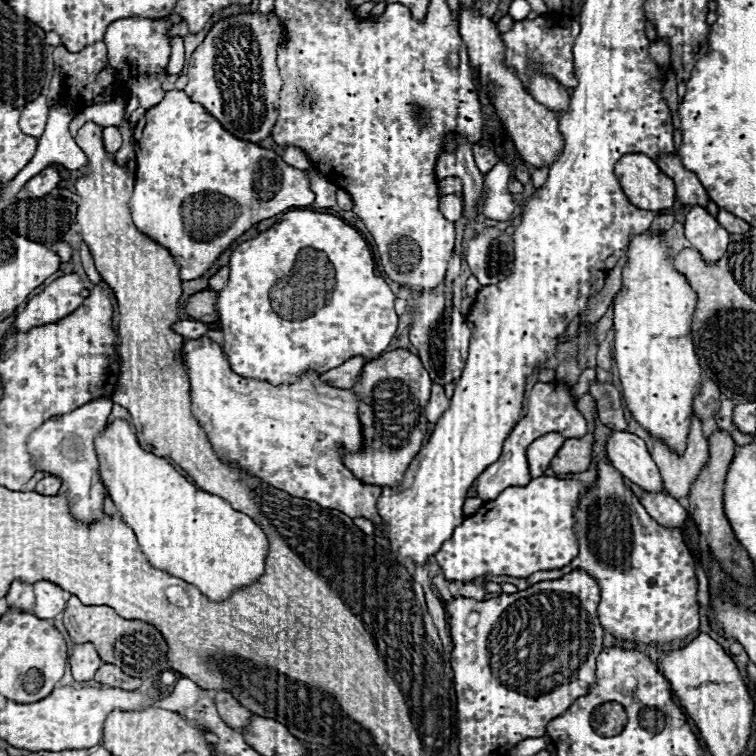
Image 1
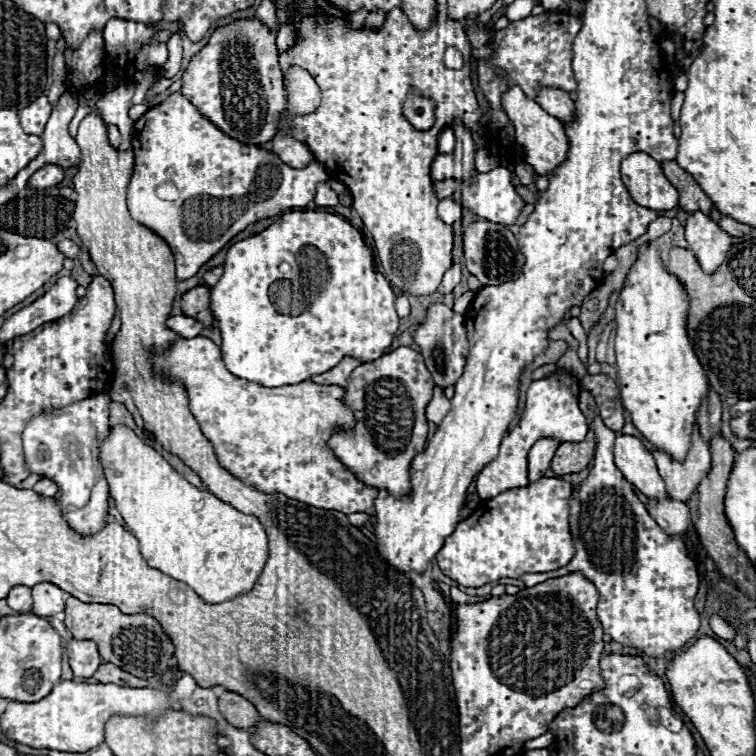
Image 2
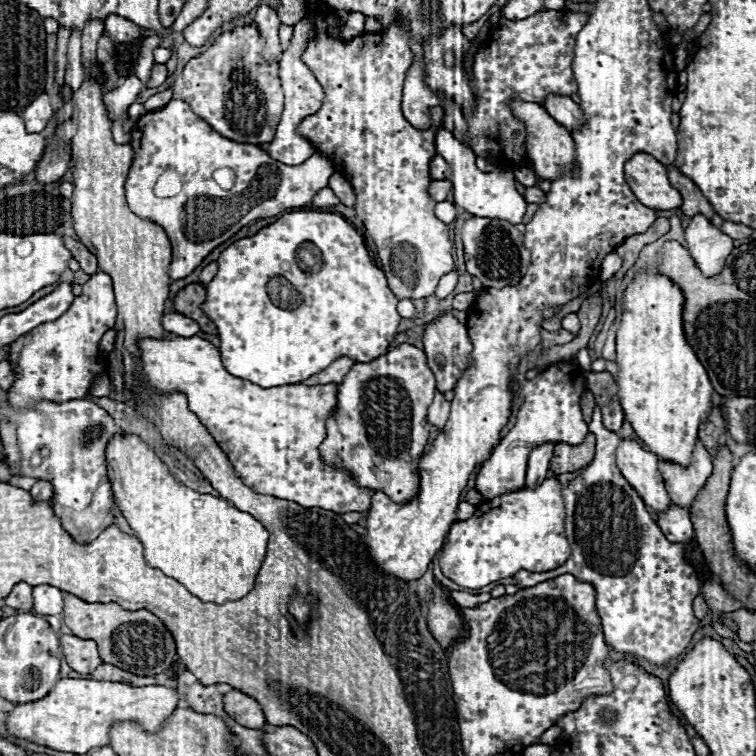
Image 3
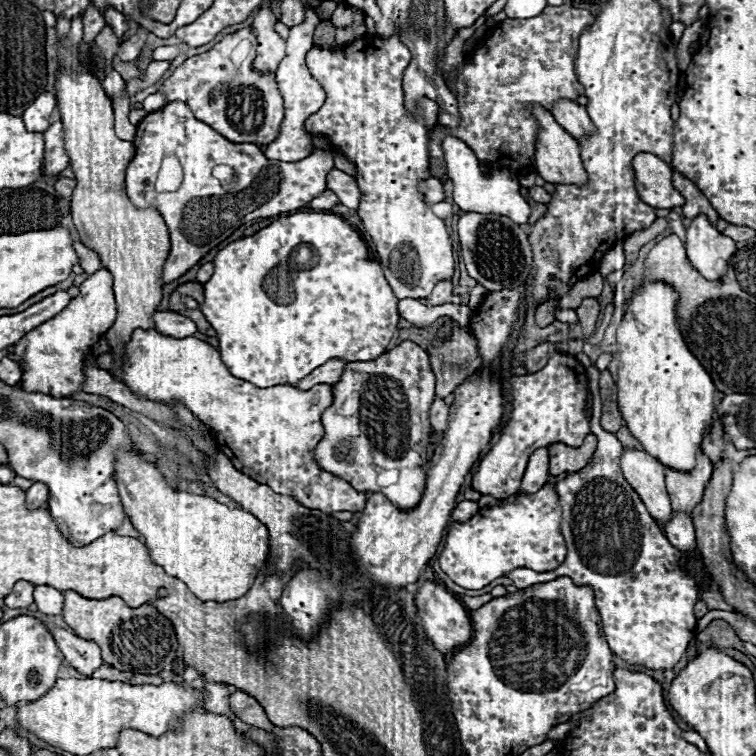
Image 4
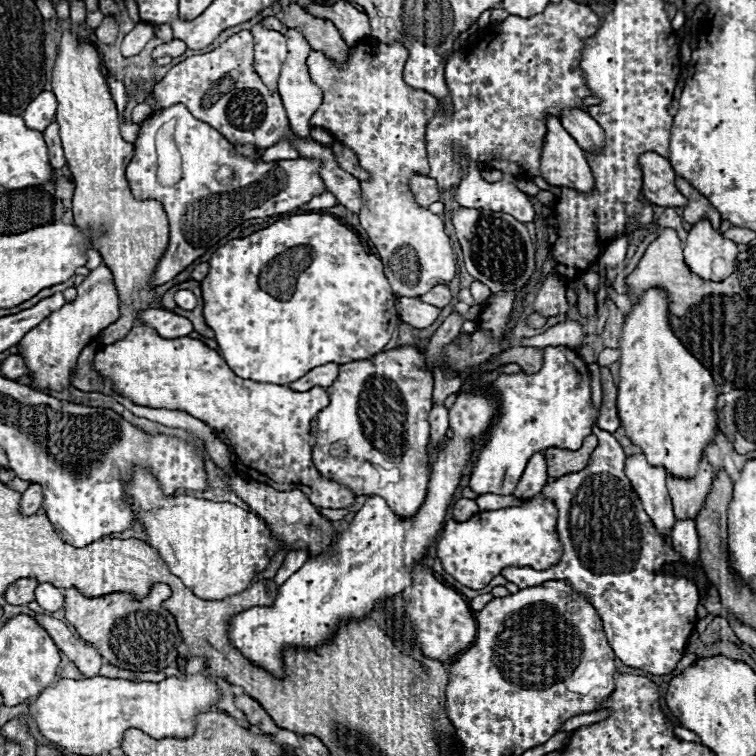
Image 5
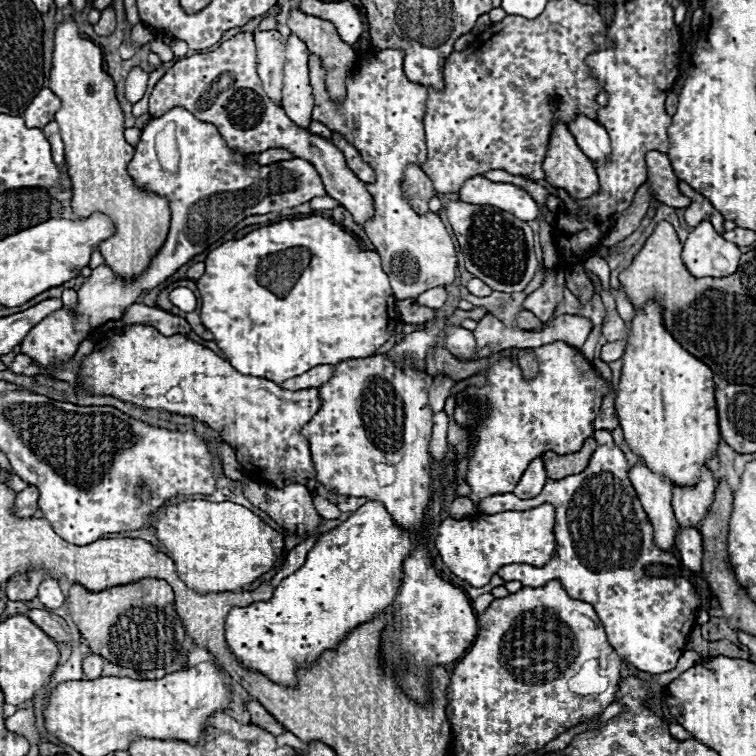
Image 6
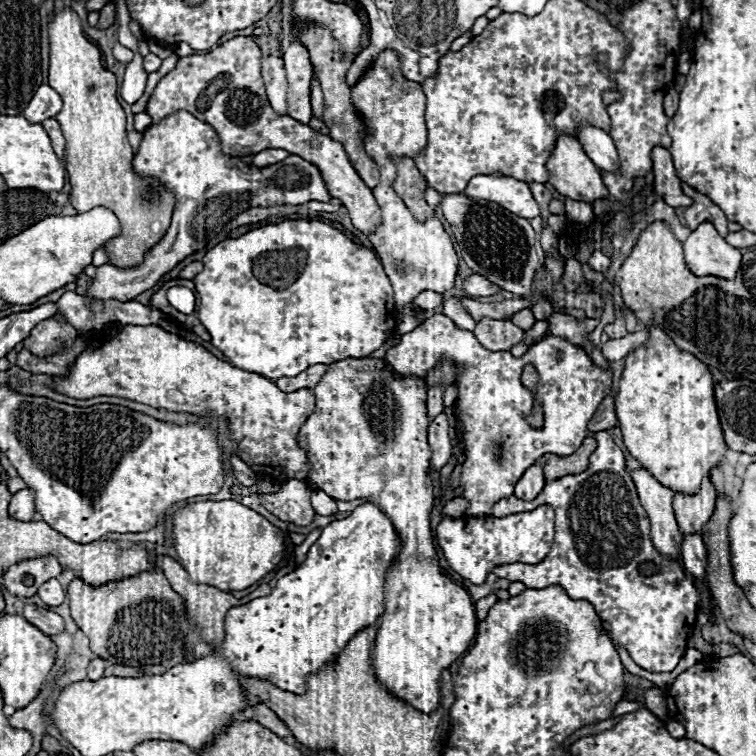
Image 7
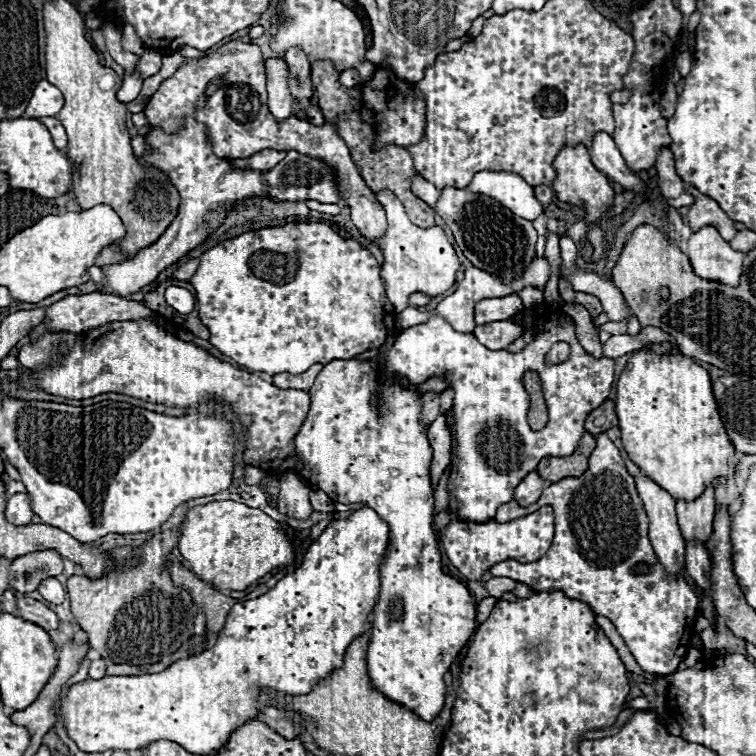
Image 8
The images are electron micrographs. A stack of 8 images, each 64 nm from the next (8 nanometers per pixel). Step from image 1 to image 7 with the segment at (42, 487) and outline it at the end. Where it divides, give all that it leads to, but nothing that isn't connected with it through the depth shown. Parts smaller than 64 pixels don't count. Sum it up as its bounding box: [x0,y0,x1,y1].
[8,490,34,522]

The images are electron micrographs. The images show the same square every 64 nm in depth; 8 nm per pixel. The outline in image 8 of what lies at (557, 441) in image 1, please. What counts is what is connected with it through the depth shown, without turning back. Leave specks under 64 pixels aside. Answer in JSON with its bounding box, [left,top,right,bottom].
[514,472,544,506]

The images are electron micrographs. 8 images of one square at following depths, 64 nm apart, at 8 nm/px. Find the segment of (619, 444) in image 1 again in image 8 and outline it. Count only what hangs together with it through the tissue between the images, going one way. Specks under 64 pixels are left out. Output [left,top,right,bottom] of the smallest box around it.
[636,476,686,576]

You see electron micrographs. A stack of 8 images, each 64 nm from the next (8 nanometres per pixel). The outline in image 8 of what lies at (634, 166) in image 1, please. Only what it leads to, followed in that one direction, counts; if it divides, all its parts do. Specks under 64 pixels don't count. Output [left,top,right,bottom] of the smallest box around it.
[656,148,694,208]

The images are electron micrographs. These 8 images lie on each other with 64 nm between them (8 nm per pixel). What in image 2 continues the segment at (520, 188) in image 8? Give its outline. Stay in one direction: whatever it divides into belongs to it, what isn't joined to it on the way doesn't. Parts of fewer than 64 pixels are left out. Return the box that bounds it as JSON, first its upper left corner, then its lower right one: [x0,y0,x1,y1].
[438,128,524,224]

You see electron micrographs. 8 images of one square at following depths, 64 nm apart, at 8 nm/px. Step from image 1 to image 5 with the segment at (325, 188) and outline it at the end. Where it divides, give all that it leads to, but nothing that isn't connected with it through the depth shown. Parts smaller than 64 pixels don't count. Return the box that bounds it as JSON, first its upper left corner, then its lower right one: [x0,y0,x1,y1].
[308,192,338,212]

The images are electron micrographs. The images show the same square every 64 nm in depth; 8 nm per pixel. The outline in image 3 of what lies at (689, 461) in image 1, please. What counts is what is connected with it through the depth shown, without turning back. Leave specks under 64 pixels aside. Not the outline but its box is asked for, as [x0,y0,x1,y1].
[660,442,712,508]

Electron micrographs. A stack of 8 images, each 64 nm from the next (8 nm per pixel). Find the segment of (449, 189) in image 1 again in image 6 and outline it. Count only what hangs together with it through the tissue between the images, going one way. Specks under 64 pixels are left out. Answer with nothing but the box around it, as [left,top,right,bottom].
[402,164,436,214]

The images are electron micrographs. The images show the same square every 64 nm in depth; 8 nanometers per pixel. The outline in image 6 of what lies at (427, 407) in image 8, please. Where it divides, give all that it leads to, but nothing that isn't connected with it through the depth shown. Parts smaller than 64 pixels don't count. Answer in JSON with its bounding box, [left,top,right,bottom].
[428,376,456,412]

